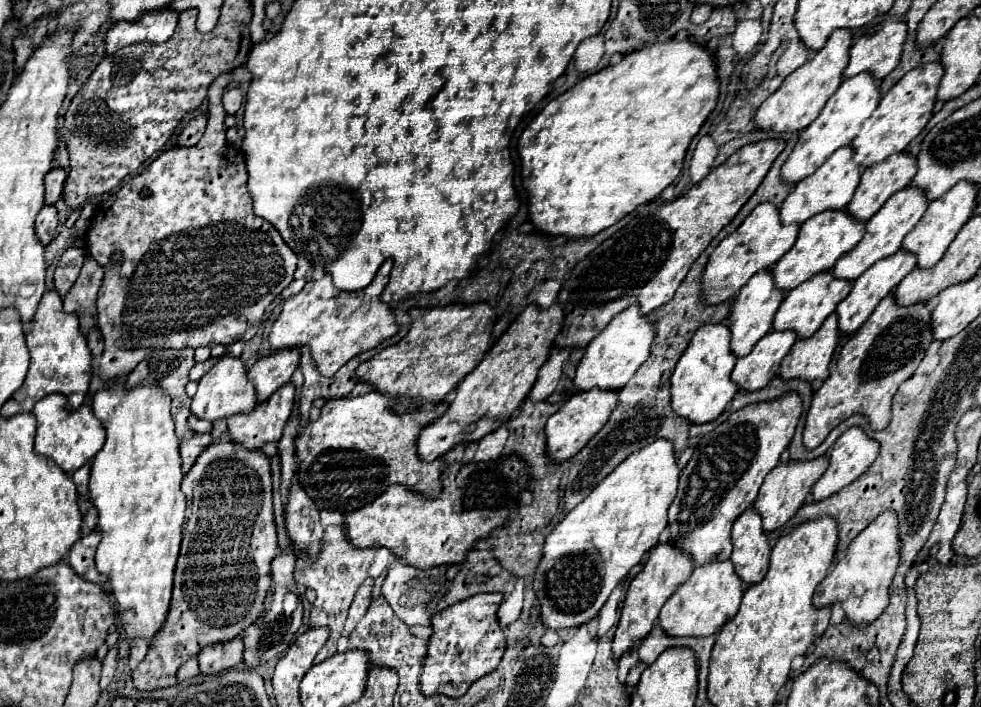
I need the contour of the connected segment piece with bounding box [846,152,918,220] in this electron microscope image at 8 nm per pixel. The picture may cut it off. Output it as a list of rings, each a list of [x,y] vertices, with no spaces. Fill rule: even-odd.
[[[900,152],[876,166],[866,168],[860,178],[860,186],[846,210],[852,210],[852,216],[858,220],[870,220],[872,214],[876,214],[892,194],[914,180],[916,166],[916,156],[910,152]]]

